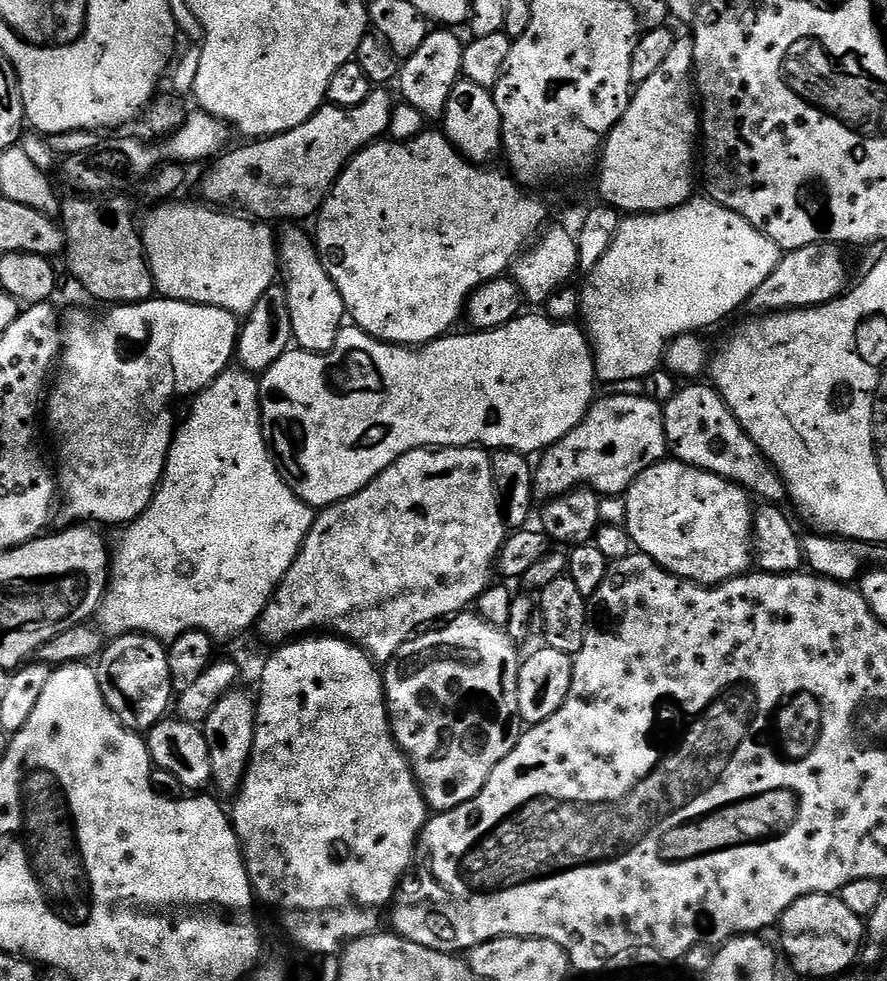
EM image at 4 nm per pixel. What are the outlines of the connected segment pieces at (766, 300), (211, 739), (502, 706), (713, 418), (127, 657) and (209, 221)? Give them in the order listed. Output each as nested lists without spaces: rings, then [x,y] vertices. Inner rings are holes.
[[[811,244],[805,248],[793,248],[781,255],[774,274],[754,290],[750,308],[756,314],[771,314],[793,308],[810,308],[817,304],[828,304],[838,296],[844,295],[849,287],[848,264],[839,247]]]
[[[233,690],[210,710],[203,722],[204,737],[210,746],[210,770],[212,784],[221,792],[221,797],[235,797],[240,790],[240,783],[248,769],[248,759],[252,756],[254,734],[256,733],[256,700],[248,697],[241,690]],[[224,795],[224,796],[223,796]]]
[[[465,610],[451,617],[447,622],[413,636],[402,645],[390,663],[383,665],[384,698],[388,701],[388,719],[392,725],[392,737],[396,739],[397,746],[407,756],[408,765],[412,767],[412,772],[416,775],[416,784],[420,788],[420,793],[424,795],[424,801],[433,813],[445,812],[462,806],[462,802],[473,800],[482,790],[482,786],[486,786],[494,766],[498,766],[498,762],[502,762],[502,758],[506,758],[506,754],[510,754],[510,750],[514,750],[514,746],[520,740],[522,721],[518,710],[518,674],[522,656],[521,653],[516,653],[516,648],[518,648],[517,641],[510,639],[505,629],[490,626],[484,619],[477,616],[475,611]]]
[[[700,382],[685,383],[688,384],[685,388],[684,385],[677,387],[674,398],[662,405],[669,453],[692,468],[713,472],[739,484],[753,497],[761,496],[761,501],[779,505],[780,499],[785,499],[786,489],[774,465],[760,453],[746,430],[742,430],[742,426],[711,383],[696,383]]]
[[[139,634],[115,637],[101,651],[95,669],[106,706],[110,706],[112,713],[131,732],[147,734],[159,720],[169,715],[174,693],[168,650],[161,641]]]
[[[164,202],[156,208],[148,216],[148,221],[142,224],[142,239],[144,241],[144,254],[148,257],[148,269],[152,272],[152,283],[155,291],[161,297],[170,300],[185,300],[191,304],[205,304],[206,306],[218,306],[222,310],[230,310],[237,314],[247,314],[250,310],[254,310],[254,306],[258,306],[258,298],[262,298],[262,294],[266,294],[268,288],[273,287],[278,280],[278,261],[276,259],[277,237],[272,236],[272,232],[267,223],[257,222],[251,218],[245,218],[240,214],[229,214],[224,210],[217,210],[211,206],[205,206],[203,203],[197,204],[172,204],[176,202]]]

